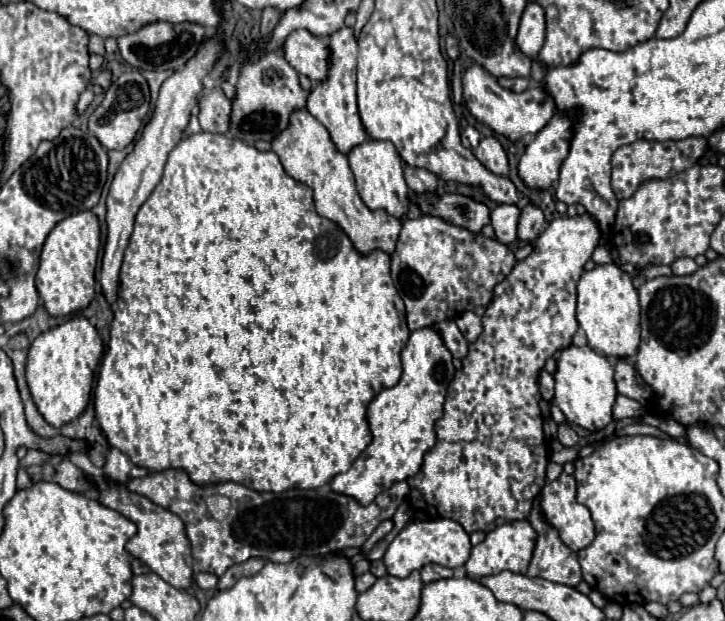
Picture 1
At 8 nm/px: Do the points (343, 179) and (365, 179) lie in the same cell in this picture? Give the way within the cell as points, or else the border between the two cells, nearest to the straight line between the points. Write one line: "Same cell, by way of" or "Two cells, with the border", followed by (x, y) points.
Two cells, with the border (347, 154), (350, 168), (355, 176), (358, 194), (360, 194), (364, 204), (370, 210), (382, 209), (388, 212), (388, 214), (402, 219)

